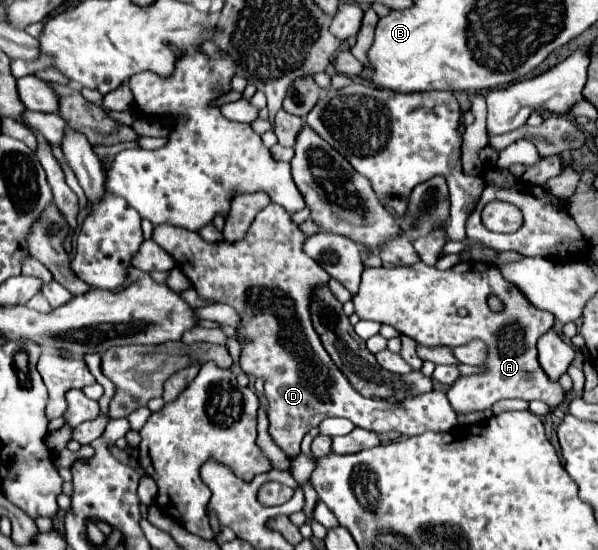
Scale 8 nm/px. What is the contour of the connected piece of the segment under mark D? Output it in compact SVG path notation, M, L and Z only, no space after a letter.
M274 203L256 215L246 239L240 243L206 243L198 233L174 225L158 225L152 231L152 241L174 257L186 277L194 281L194 289L200 297L232 305L240 313L242 327L238 333L252 339L242 345L240 369L246 375L266 381L268 433L286 455L298 453L302 437L326 417L346 417L356 427L374 431L376 435L398 431L402 437L414 437L427 431L452 429L458 422L457 414L444 393L430 391L394 405L382 399L362 397L350 387L346 377L342 377L322 347L310 319L314 291L326 285L330 275L302 253L304 239L306 235L292 223L290 215Z

